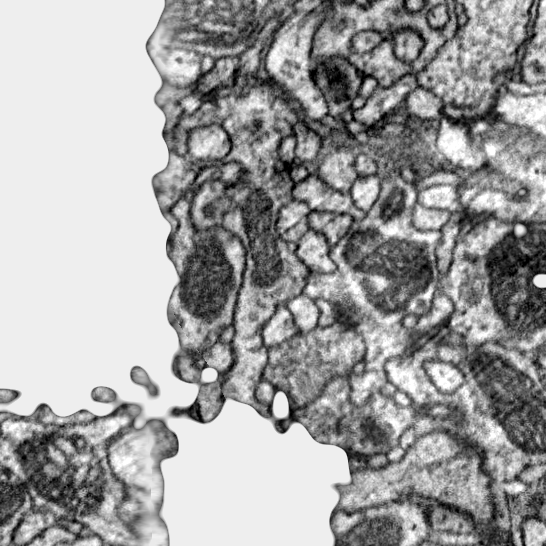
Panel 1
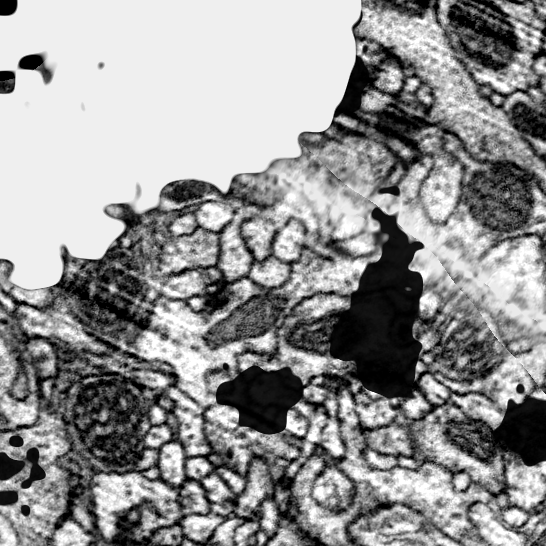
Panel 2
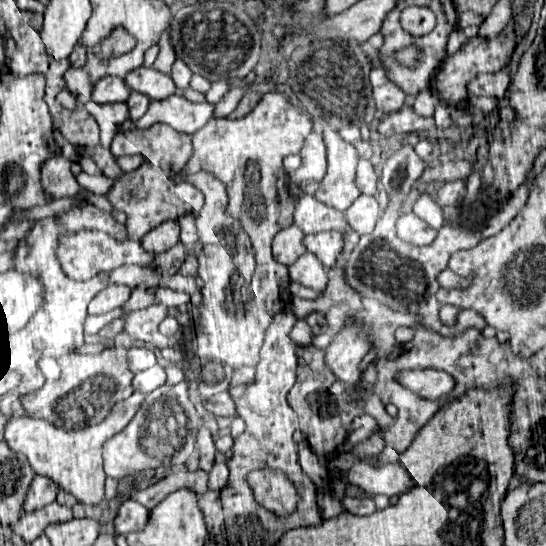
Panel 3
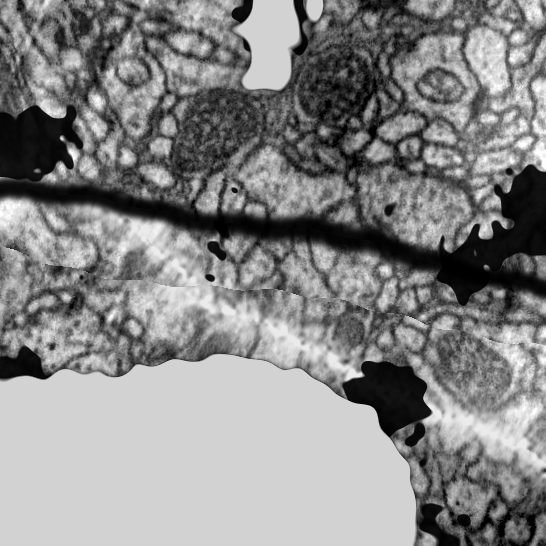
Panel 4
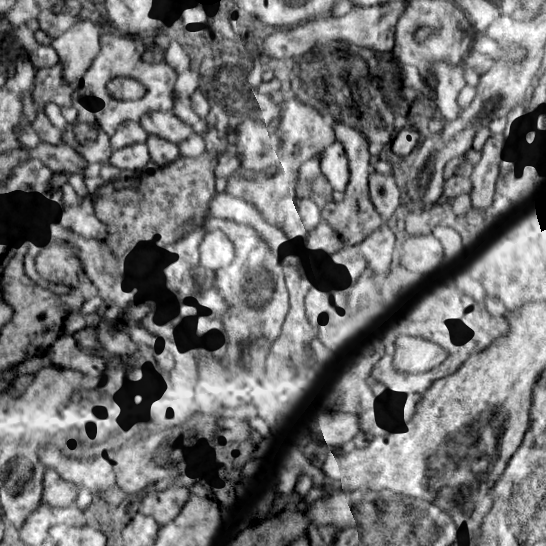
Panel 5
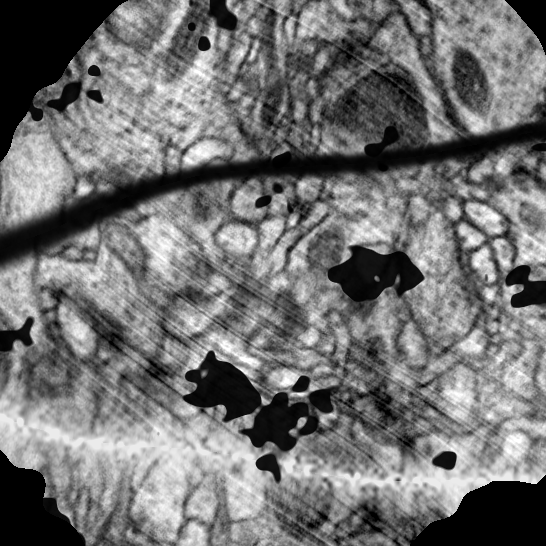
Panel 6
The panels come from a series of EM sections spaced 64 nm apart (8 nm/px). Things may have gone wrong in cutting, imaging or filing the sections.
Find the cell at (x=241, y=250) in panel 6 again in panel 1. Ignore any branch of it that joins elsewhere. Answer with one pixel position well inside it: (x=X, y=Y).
(x=313, y=250)

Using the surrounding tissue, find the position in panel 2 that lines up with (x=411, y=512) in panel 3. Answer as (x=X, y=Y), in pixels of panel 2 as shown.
(x=414, y=53)

